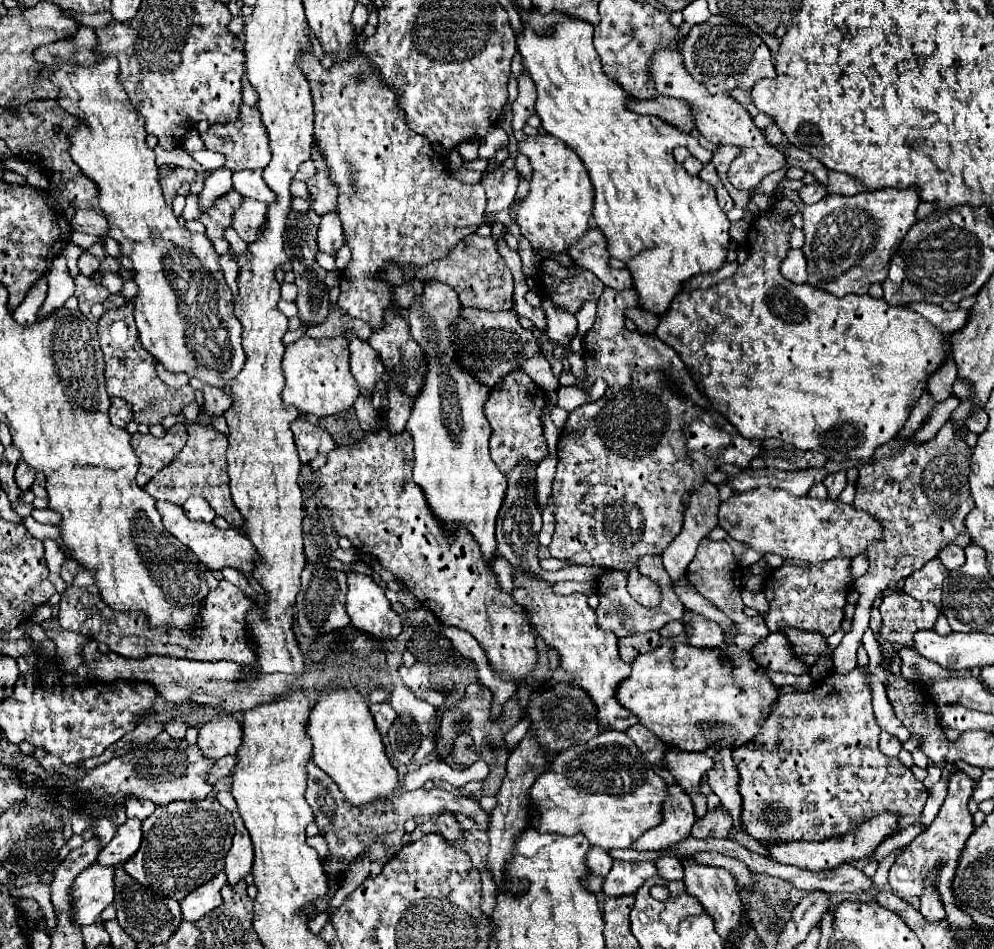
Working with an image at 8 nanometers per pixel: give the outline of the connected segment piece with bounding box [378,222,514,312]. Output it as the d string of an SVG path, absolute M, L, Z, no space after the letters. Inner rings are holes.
M496 222L492 226L492 236L490 237L484 238L476 236L476 234L470 234L464 240L460 240L444 258L434 260L428 266L414 268L414 270L412 268L402 268L402 266L388 266L386 272L382 270L382 276L378 276L378 278L382 282L386 280L386 284L394 284L394 286L408 284L412 280L436 278L436 280L442 280L448 286L452 286L458 292L462 306L466 306L466 308L480 308L480 310L488 308L492 312L512 310L514 308L514 300L512 300L512 292L514 292L512 272L506 266L504 258L500 256L496 244L498 240L504 240L506 230L508 230L506 224Z

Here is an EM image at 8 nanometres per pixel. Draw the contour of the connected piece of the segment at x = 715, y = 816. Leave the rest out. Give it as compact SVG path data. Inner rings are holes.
M718 806L714 812L708 812L704 818L700 818L694 828L692 828L692 836L696 838L728 838L732 830L732 820L730 814Z

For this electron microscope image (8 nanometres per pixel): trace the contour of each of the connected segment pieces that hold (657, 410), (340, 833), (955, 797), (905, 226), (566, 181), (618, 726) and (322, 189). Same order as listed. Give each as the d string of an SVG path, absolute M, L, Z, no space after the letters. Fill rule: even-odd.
M604 288L598 300L598 314L596 322L584 336L584 362L588 380L582 388L592 386L598 378L608 382L606 394L596 402L586 402L578 410L568 414L564 430L558 440L558 470L552 482L552 496L554 496L554 516L556 516L556 530L550 544L550 554L554 558L566 558L572 564L586 564L586 566L604 566L606 569L626 570L628 572L627 590L632 598L646 607L659 605L662 594L659 586L650 578L641 576L638 571L638 560L646 554L662 554L662 550L680 534L682 530L682 496L686 492L696 492L706 474L714 468L728 462L726 454L730 452L730 462L746 468L748 462L758 456L758 444L754 440L742 440L738 430L726 422L722 414L718 414L704 396L698 394L692 384L688 386L684 380L686 368L680 356L658 340L652 334L628 332L624 324L624 312L637 307L639 303L636 290L614 290ZM678 386L678 392L672 388ZM702 418L708 424L718 424L718 428L730 428L734 432L732 444L726 448L718 448L714 452L698 450L686 452L684 444L686 438L682 436L682 428L686 422Z
M312 760L306 764L308 770L308 790L306 790L306 802L310 804L310 808L316 814L316 824L320 828L320 834L328 840L328 856L324 860L324 870L328 874L330 880L330 892L318 900L314 904L314 914L318 912L326 912L328 906L328 898L336 892L338 888L338 874L346 872L348 864L352 860L356 860L358 856L362 856L376 840L382 840L388 846L396 846L402 848L402 838L406 834L404 830L404 822L408 818L416 818L416 816L438 816L442 812L462 812L466 816L472 816L478 824L478 828L486 830L490 816L482 812L482 808L478 806L478 802L470 800L470 798L462 798L456 792L446 792L442 788L432 788L432 790L424 790L418 788L414 792L398 792L398 796L394 796L394 804L390 804L390 808L386 808L386 804L364 804L362 808L346 802L346 798L342 796L342 792L338 792L338 786L334 784L334 780L330 780L330 776L326 776L326 772L322 772Z
M954 770L952 778L948 780L948 796L936 816L936 820L922 832L918 834L908 846L906 850L896 858L894 866L890 868L890 888L896 896L920 896L922 894L922 880L938 866L938 862L944 862L944 868L940 870L940 884L938 884L938 892L942 896L944 908L946 908L946 920L950 922L950 926L954 930L974 930L974 922L970 922L970 918L966 914L962 914L956 904L954 904L954 896L952 896L952 878L954 878L954 870L958 864L958 856L964 848L964 840L974 832L974 824L972 824L972 814L968 812L966 804L972 796L976 780L972 780L966 772L962 770Z
M910 186L904 190L880 188L854 196L828 194L820 202L804 206L806 242L802 252L808 260L808 284L838 298L852 292L868 294L870 284L882 284L898 244L916 222L920 202L918 188Z
M550 134L528 136L524 142L518 142L518 150L528 156L534 170L530 192L524 198L516 218L520 232L538 252L566 254L568 248L576 244L590 228L588 220L594 210L594 186L590 174L572 148L566 148L562 140Z
M520 568L512 570L514 576L514 590L512 596L518 604L522 604L530 612L530 622L538 636L560 654L560 664L564 670L574 672L576 684L580 688L586 688L590 696L594 696L594 702L598 704L598 720L600 724L610 724L614 730L624 732L632 724L638 722L638 718L622 708L616 698L616 686L630 676L630 664L626 664L618 654L618 638L612 630L600 630L596 622L594 608L588 606L586 594L570 594L560 596L554 594L552 584L536 576L534 572L520 572Z
M312 152L312 158L316 160L316 168L318 168L318 174L314 176L314 180L308 182L308 190L310 190L312 196L314 196L312 210L318 212L318 214L338 212L338 206L336 206L338 190L330 184L330 180L326 180L326 164L324 164L322 158L318 156L318 152Z

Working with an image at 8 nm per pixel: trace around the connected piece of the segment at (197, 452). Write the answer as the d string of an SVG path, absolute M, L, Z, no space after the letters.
M188 424L188 442L186 446L178 452L178 456L166 466L162 468L146 486L144 490L154 498L154 500L170 500L178 506L184 504L186 498L190 496L200 496L204 498L212 510L216 512L216 516L222 516L230 528L234 530L242 530L242 514L238 512L238 508L232 502L232 494L230 494L230 478L228 478L228 464L226 464L226 446L228 446L228 436L218 432L214 426L210 424Z

